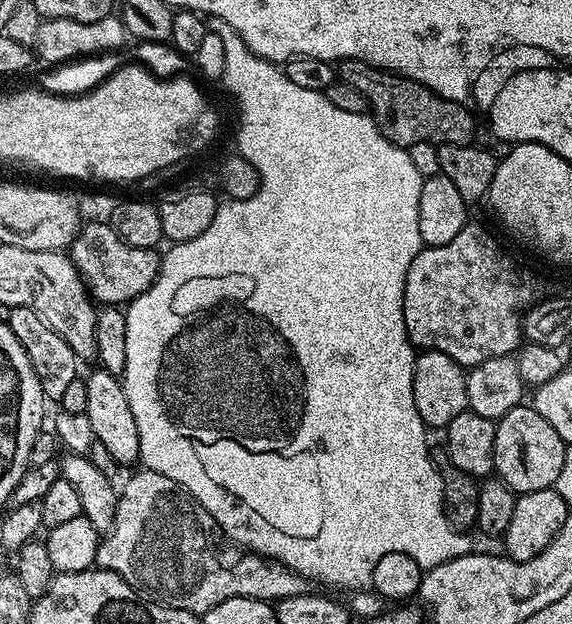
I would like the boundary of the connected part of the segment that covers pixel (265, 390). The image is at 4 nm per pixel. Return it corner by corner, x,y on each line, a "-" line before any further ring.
209,17
206,29
224,41
224,73
220,83
238,102
236,151
259,171
259,189
247,200
223,202
216,217
212,217
212,225
200,237
173,244
171,251
161,256
156,281
125,308
126,360
120,378
136,420
141,466
172,477
178,487
183,487
208,509
219,532
239,543
242,549
280,561
307,581
315,579
326,587
339,587
345,593
369,588
376,561
387,553
408,553
423,569
471,554
470,539
466,536
469,534
448,521
442,505
442,478
428,447
426,451
428,428
414,400
416,348
410,343
404,325
404,281
408,265
412,265
416,253
424,246
418,220
422,175
412,165
407,148
388,141
369,114
348,113
332,105
323,92
303,89
288,81
285,70
252,53
244,45
244,37
228,21

